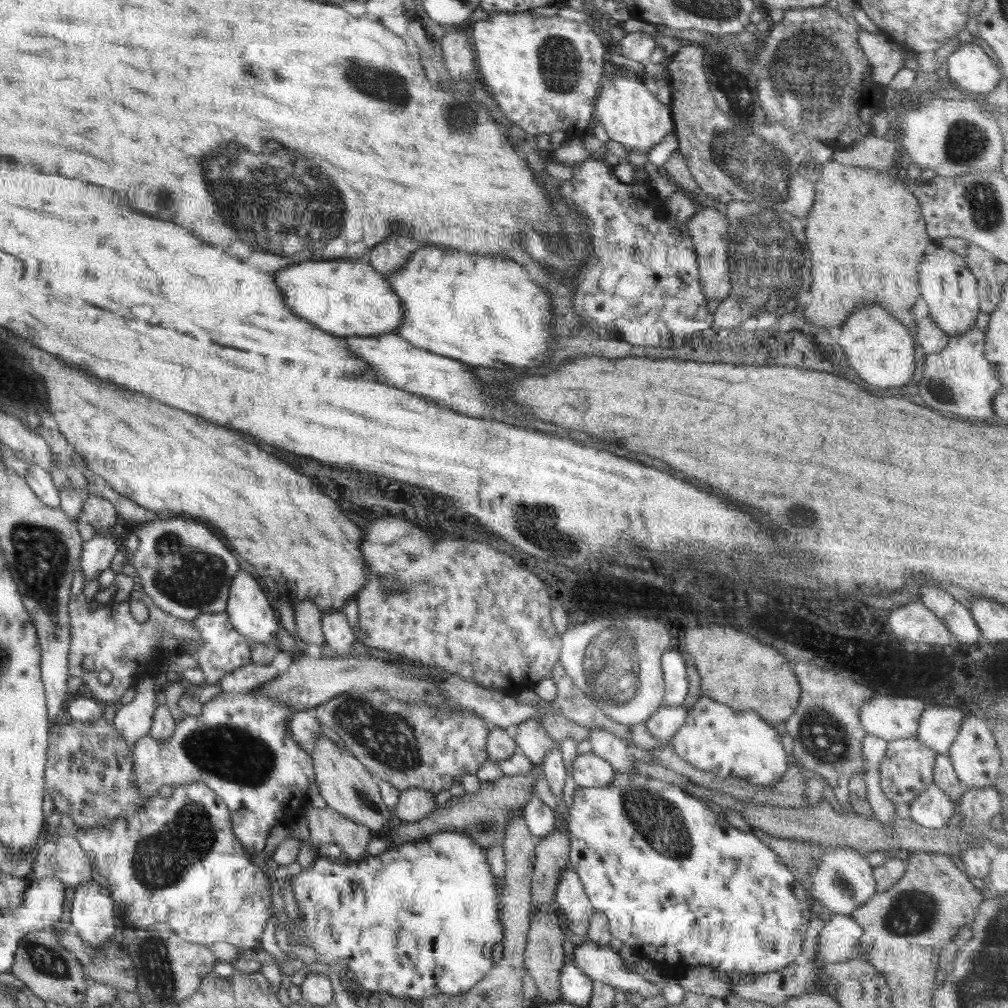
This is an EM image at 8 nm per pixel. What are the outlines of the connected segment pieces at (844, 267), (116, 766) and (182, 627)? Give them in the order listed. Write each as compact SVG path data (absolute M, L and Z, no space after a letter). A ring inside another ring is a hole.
M830 160L822 164L822 174L815 183L815 198L812 210L808 214L808 226L806 226L807 245L812 250L812 284L809 290L812 293L812 300L810 304L804 309L806 320L810 324L820 326L820 328L830 328L830 326L842 326L843 322L847 320L847 316L851 315L851 310L860 305L882 305L884 308L895 316L900 310L911 309L914 306L918 296L921 295L919 285L919 264L923 260L923 256L934 245L934 240L928 236L926 221L923 219L921 213L919 200L915 194L912 194L906 186L907 184L897 180L886 171L879 171L878 169L862 168L859 166L852 166L847 164L840 164L834 160Z
M104 716L94 722L72 721L51 728L47 759L47 792L60 814L69 814L80 829L112 825L123 816L135 816L150 796L135 786L134 746Z
M133 590L128 600L109 603L98 603L93 610L90 609L89 600L84 593L70 598L69 611L72 626L69 667L72 676L82 678L86 683L86 694L104 704L118 704L120 698L130 686L135 686L138 680L146 675L159 676L159 671L152 666L157 666L164 655L161 652L162 633L167 630L178 640L178 646L171 655L180 655L196 650L196 645L201 636L199 630L189 621L173 617L171 614L160 610L153 600L143 590ZM142 600L149 610L146 621L138 623L130 613L130 602ZM101 670L108 670L112 680L108 684L100 683L98 674Z

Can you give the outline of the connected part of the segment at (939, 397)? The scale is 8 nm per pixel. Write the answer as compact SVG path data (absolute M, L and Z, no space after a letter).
M977 326L967 333L949 337L948 344L940 352L925 354L922 381L918 394L930 409L948 412L946 416L967 418L992 418L994 397L998 396L1003 384L995 375L991 362L984 358L985 334Z

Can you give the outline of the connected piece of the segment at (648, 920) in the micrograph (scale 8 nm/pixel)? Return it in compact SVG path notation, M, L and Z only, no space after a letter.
M617 772L611 785L605 787L577 786L574 790L574 801L565 809L569 831L569 865L577 872L584 885L593 910L608 918L612 937L620 940L622 945L632 948L633 952L638 952L644 958L674 958L690 966L710 966L718 975L734 978L775 972L800 961L805 933L810 920L815 917L812 902L807 899L805 890L795 875L779 856L759 839L758 833L740 831L726 819L719 819L704 801L696 799L684 788L639 773Z

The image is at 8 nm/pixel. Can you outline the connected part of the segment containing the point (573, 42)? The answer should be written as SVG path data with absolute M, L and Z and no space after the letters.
M530 11L520 13L490 13L488 18L469 24L468 30L470 38L472 39L473 48L475 49L475 55L477 56L478 68L480 68L480 72L484 74L484 82L486 82L486 86L488 86L488 91L492 93L494 100L500 104L502 112L504 112L510 120L514 120L516 126L520 126L522 130L526 130L526 132L534 138L538 134L552 134L553 132L558 132L558 130L565 132L565 136L569 140L572 138L580 138L585 134L589 127L590 120L595 119L594 103L601 90L602 73L604 70L603 56L608 47L608 44L598 31L585 23L571 22L570 20L566 21L558 15L545 18L534 16Z

